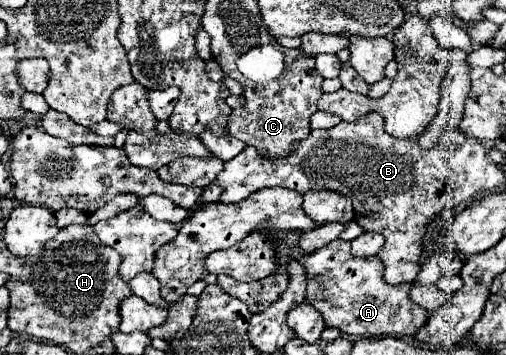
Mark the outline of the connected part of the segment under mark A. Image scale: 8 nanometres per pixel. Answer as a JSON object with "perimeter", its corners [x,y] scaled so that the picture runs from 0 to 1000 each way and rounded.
{"perimeter":[[[571,651],[563,685],[579,690],[579,724],[607,763],[607,854],[630,870],[646,921],[666,921],[694,949],[765,949],[820,944],[844,904],[848,882],[808,842],[812,797],[765,803],[757,792],[757,746],[749,724],[694,724],[690,679],[662,673],[658,685],[599,724],[587,685],[595,656]]]}

